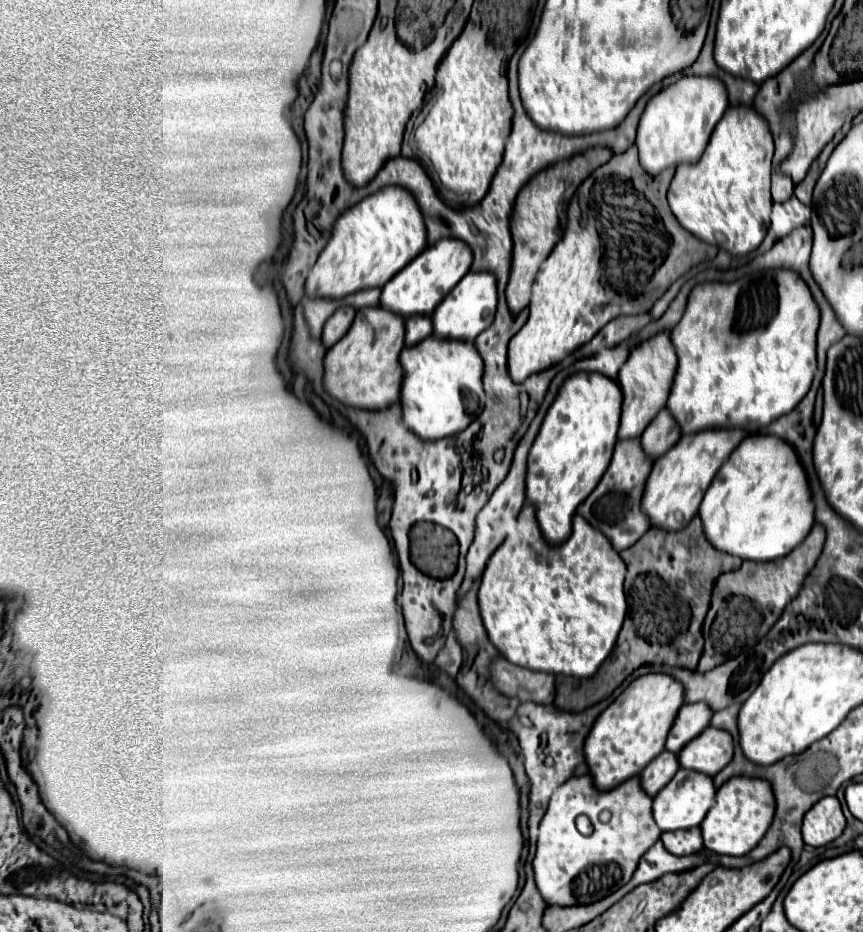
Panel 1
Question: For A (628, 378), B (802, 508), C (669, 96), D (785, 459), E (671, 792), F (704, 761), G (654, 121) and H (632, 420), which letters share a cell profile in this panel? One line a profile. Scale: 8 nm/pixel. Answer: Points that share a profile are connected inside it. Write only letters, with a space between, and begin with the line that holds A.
A H
B D
C G
E
F

